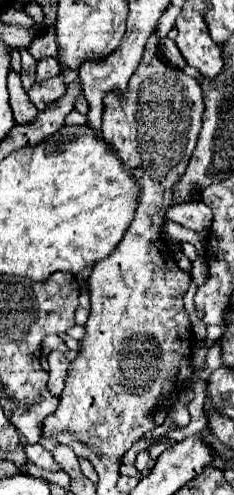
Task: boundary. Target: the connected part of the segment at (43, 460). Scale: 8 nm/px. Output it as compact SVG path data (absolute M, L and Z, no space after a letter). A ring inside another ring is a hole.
M26 444L24 450L26 450L28 460L34 462L36 466L40 466L44 470L60 470L60 466L56 464L54 456L44 446L40 446L40 444Z

